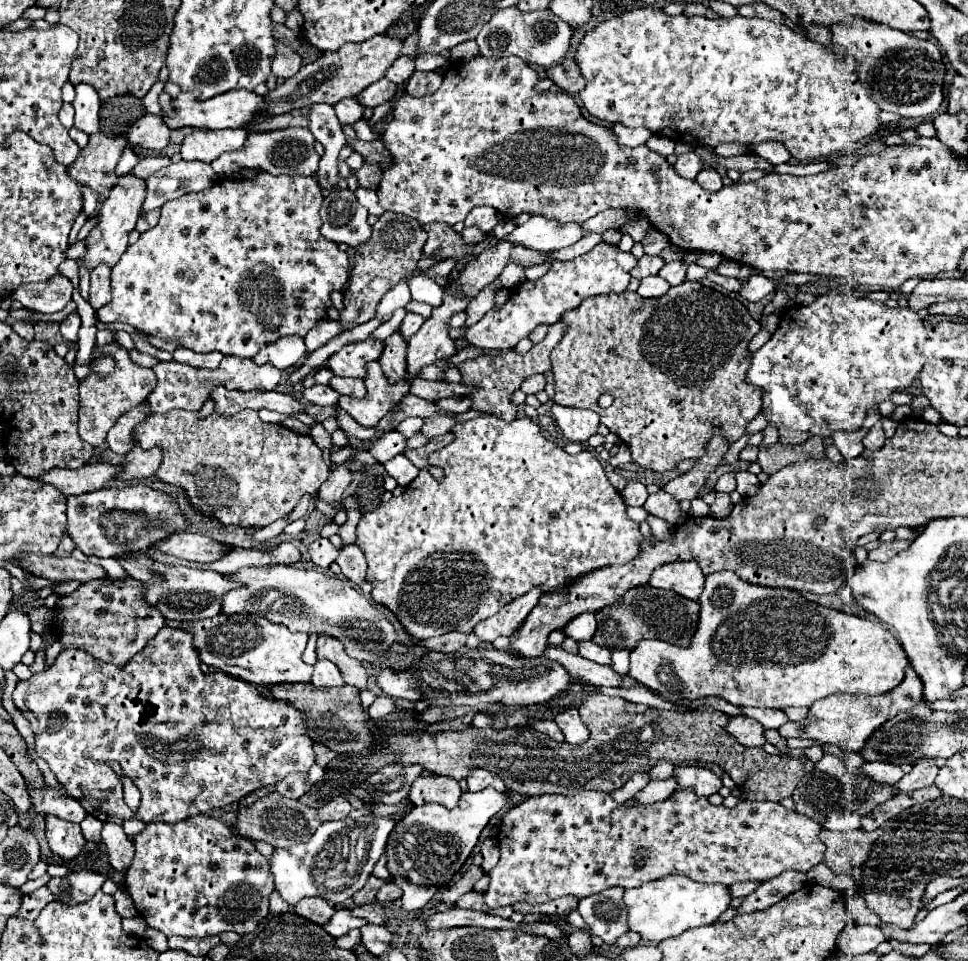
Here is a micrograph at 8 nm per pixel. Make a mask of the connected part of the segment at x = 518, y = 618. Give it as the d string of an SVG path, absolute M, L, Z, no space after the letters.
M534 587L534 591L526 595L520 595L490 619L482 619L482 623L474 627L474 635L478 635L486 643L492 643L500 635L512 635L522 625L526 615L536 607L540 597L542 597L542 591L538 591L538 587Z

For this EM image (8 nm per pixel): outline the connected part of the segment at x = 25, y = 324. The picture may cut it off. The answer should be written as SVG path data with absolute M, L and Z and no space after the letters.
M16 321L12 329L22 337L22 339L34 339L34 325L30 321Z

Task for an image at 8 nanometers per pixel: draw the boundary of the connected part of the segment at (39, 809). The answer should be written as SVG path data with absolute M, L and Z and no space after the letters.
M30 787L30 797L32 797L32 813L38 819L44 819L46 815L54 815L62 821L82 823L88 815L76 799L64 797L50 787L44 787L44 789Z

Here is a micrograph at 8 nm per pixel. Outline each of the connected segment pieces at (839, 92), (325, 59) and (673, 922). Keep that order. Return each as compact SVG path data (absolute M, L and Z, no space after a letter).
M640 7L612 17L586 33L578 45L576 63L588 81L580 91L580 99L590 115L608 123L618 121L626 127L644 125L656 135L696 147L716 147L730 141L744 145L782 141L792 157L812 161L842 151L880 129L880 109L866 87L858 83L856 67L850 59L838 59L824 45L766 19L668 17L662 9Z
M374 35L374 39L362 41L362 43L346 43L342 49L334 53L324 53L314 63L302 65L296 77L284 81L274 91L266 93L268 109L264 115L280 115L288 113L292 109L302 109L312 103L328 103L336 105L344 97L358 95L364 91L370 83L384 77L386 69L400 57L404 41L390 35Z
M666 875L662 879L628 889L624 901L628 905L628 927L642 935L644 941L660 943L662 939L680 935L687 929L714 923L730 907L732 895L722 883L698 883L686 875Z

